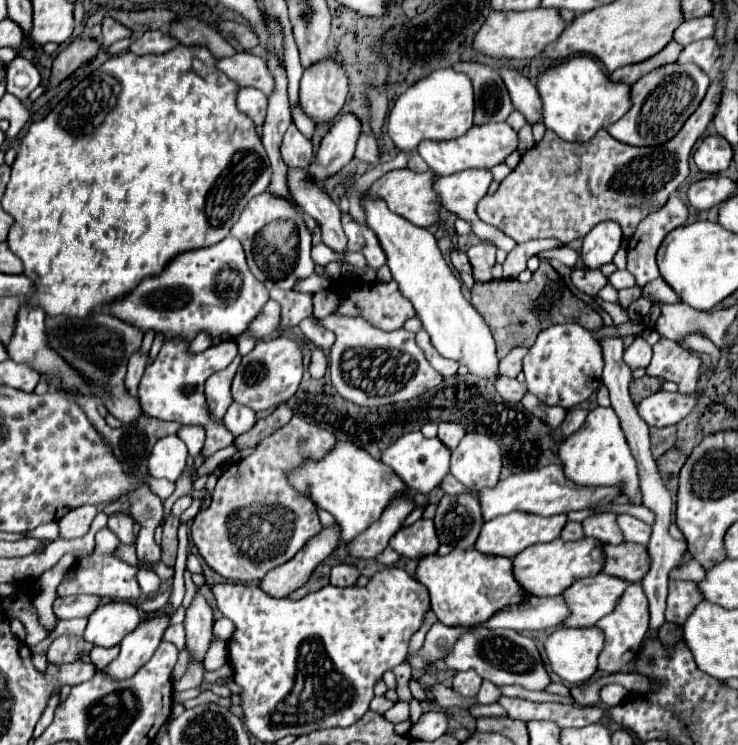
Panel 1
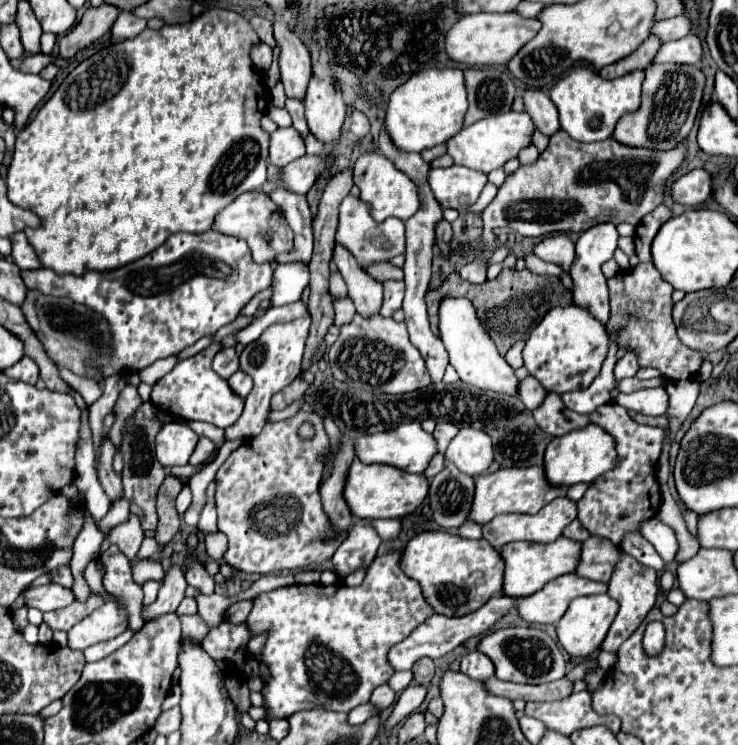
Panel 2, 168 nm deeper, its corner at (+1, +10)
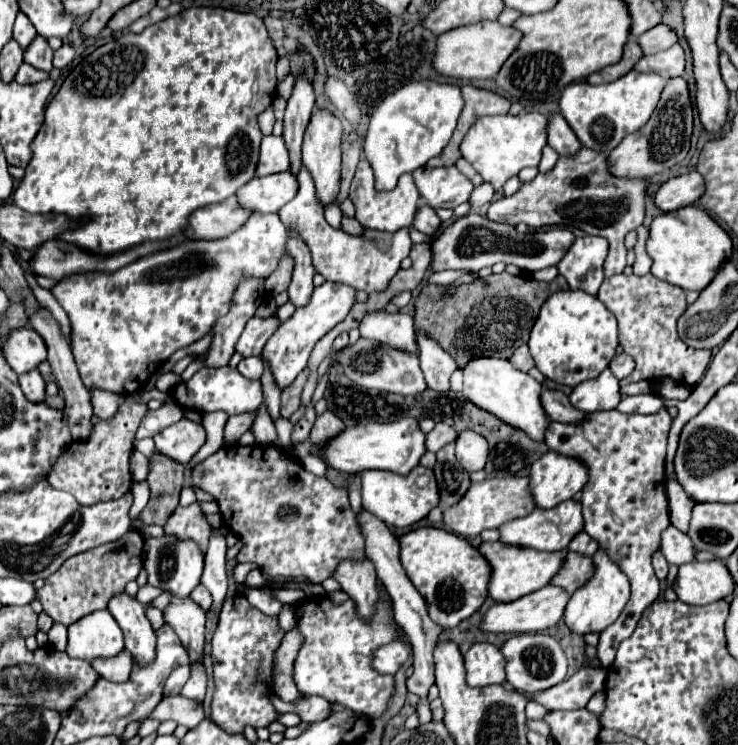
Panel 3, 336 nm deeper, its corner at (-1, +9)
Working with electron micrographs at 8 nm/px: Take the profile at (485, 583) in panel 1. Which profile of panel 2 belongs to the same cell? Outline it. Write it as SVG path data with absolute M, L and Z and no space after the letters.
M427 530L421 532L417 536L413 536L403 554L401 554L401 570L413 578L415 582L419 582L425 600L429 602L429 606L433 608L435 614L443 614L443 616L465 616L467 612L475 612L477 608L481 608L483 604L487 604L487 600L495 594L501 592L503 588L503 560L499 556L499 552L487 542L487 540L467 540L461 538L457 534L445 532L445 530Z

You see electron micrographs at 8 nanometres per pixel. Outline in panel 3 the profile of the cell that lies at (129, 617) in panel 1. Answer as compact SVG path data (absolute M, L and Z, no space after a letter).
M107 609L93 611L89 617L81 617L69 625L67 653L71 657L113 657L123 649L123 633L113 615Z

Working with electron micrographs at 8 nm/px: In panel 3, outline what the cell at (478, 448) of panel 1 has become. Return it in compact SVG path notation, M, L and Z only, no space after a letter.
M467 429L459 433L455 441L455 451L457 451L457 459L461 467L471 473L471 471L479 471L485 467L487 455L489 455L489 443L483 435Z

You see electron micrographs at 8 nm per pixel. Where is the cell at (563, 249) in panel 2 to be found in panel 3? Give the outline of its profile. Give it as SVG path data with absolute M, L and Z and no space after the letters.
M471 211L465 217L459 217L451 223L435 241L433 241L433 271L443 269L467 269L477 273L483 267L493 267L495 263L513 263L523 271L539 271L551 265L557 265L563 255L573 245L575 235L567 229L551 229L537 233L517 233L511 225L497 225L489 221L485 215Z

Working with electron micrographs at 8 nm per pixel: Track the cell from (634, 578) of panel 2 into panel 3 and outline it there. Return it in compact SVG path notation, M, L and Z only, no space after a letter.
M667 409L655 415L595 411L587 413L579 423L551 421L545 431L549 449L581 459L589 467L589 481L583 487L583 519L585 531L599 543L599 549L615 561L631 583L631 599L621 617L605 629L599 637L597 657L609 667L615 659L617 647L627 639L643 611L659 597L659 579L651 567L651 553L659 549L659 535L669 525L669 507L665 495L665 451L667 433L671 429Z

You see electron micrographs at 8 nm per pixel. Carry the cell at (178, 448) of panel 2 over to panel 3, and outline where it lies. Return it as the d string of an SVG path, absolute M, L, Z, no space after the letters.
M181 419L179 423L169 425L161 433L157 433L153 439L161 455L171 457L173 461L185 465L205 443L205 429L199 423Z

